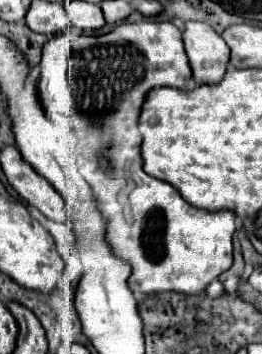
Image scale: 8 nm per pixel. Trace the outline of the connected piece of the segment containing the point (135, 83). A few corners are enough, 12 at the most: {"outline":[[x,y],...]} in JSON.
{"outline":[[181,31],[43,45],[38,97],[135,295],[223,297],[235,213],[147,175],[139,115],[197,86]]}

